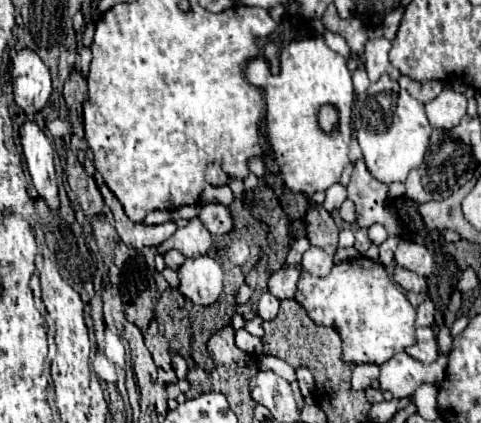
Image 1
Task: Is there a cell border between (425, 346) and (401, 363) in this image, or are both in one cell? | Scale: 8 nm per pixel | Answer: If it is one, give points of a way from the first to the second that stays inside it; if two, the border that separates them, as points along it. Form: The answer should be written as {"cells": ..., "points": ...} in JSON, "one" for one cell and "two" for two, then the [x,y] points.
{"cells":"two","points":[[405,351],[418,362],[422,362],[422,364],[433,364],[438,360],[440,354]]}

